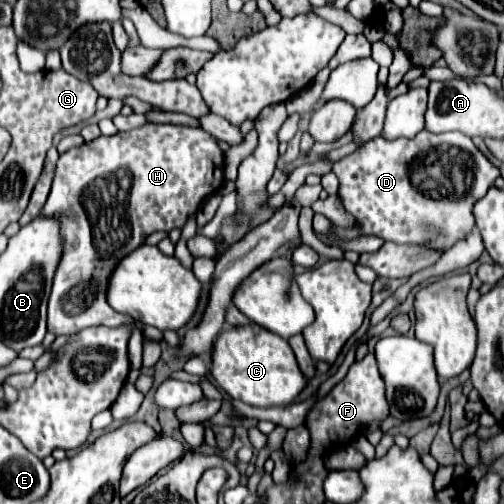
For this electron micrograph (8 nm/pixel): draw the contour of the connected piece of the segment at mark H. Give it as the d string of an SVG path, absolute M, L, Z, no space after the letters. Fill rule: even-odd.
M144 123L142 127L120 131L116 135L100 135L94 141L86 141L80 147L68 149L60 155L56 163L56 173L52 181L52 191L42 209L42 215L54 215L62 223L64 237L64 255L58 265L50 301L48 301L48 331L54 335L72 335L90 325L108 325L116 327L122 323L132 323L128 315L116 313L106 303L108 277L122 257L132 253L144 243L154 231L172 231L184 227L190 213L196 213L204 197L216 193L224 183L224 153L218 147L214 135L206 133L200 127L172 125L172 123ZM84 197L90 201L106 203L110 211L100 217L100 225L88 217L84 209Z

